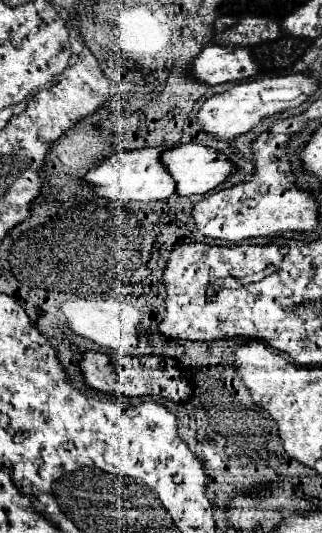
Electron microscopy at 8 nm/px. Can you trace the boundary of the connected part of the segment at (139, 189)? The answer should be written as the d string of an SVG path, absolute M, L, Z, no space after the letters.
M167 145L159 147L145 147L135 151L117 153L105 161L101 161L95 169L85 175L85 181L95 189L99 197L109 199L123 199L123 201L159 201L167 199L175 193L175 181L171 173L161 165L161 153L169 149Z

